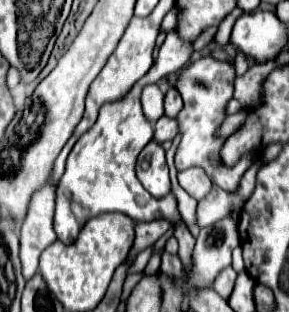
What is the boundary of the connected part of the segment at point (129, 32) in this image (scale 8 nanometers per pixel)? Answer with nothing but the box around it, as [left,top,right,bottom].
[50,16,148,186]

